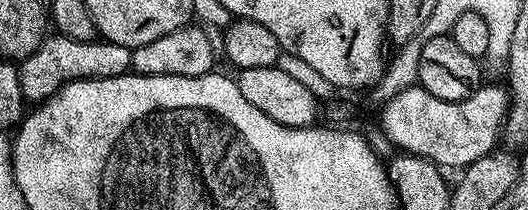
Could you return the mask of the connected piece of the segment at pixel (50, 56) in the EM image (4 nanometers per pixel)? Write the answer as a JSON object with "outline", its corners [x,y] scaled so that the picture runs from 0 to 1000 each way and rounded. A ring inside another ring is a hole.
{"outline":[[[102,157],[80,190],[80,205],[51,281],[40,286],[42,438],[64,500],[106,448],[123,395],[142,376],[203,376],[227,367],[248,333],[248,229],[206,205],[203,186],[182,181],[174,195],[136,195],[136,176]]]}

